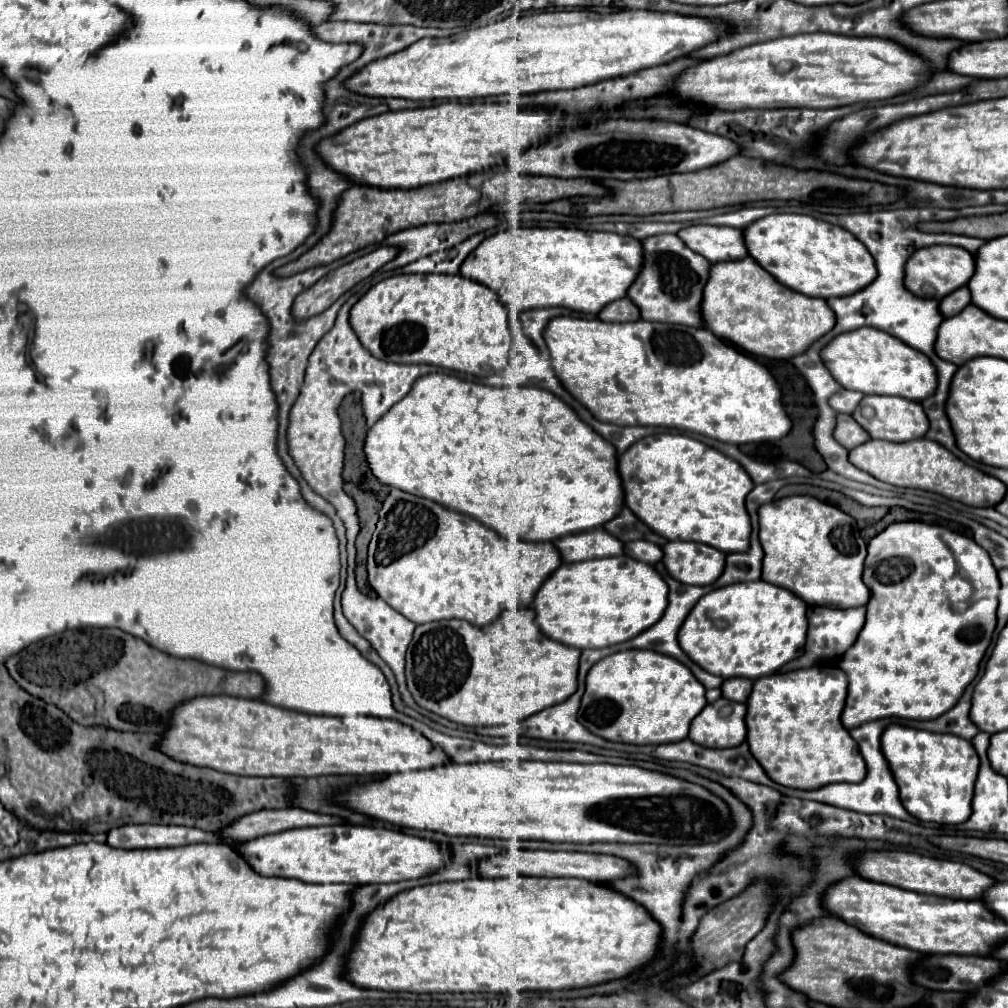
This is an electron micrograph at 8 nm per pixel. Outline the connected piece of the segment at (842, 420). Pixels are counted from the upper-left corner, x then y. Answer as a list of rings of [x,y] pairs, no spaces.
[[[838,414],[838,424],[836,424],[836,430],[834,430],[834,438],[838,442],[842,442],[842,446],[846,450],[850,450],[850,448],[856,448],[856,446],[864,444],[870,436],[850,414]]]

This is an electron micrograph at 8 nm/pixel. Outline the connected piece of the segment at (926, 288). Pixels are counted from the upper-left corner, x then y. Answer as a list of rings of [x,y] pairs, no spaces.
[[[928,246],[928,248],[916,250],[910,256],[910,260],[906,262],[904,284],[916,296],[942,300],[944,296],[948,296],[956,288],[966,286],[972,272],[974,272],[974,268],[976,268],[974,256],[968,250],[960,248],[960,246]]]

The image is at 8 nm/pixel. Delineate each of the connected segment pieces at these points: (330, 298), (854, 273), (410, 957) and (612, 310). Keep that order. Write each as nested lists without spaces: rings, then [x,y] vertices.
[[[380,246],[380,248],[376,248],[374,252],[370,252],[370,254],[366,254],[366,256],[360,256],[360,258],[356,258],[356,260],[352,260],[352,262],[348,262],[348,264],[344,264],[344,266],[332,270],[332,272],[328,272],[328,276],[320,278],[314,286],[310,286],[308,290],[304,290],[304,292],[296,298],[296,302],[294,302],[294,306],[292,306],[294,318],[304,320],[304,318],[308,318],[308,316],[320,314],[322,310],[326,310],[328,306],[332,306],[332,304],[334,304],[344,292],[348,292],[352,286],[356,286],[356,284],[362,282],[364,278],[372,276],[372,274],[374,274],[378,268],[382,268],[386,262],[394,260],[394,258],[398,256],[398,252],[400,252],[400,248],[396,248],[396,246]]]
[[[770,214],[744,230],[750,256],[780,284],[814,298],[834,298],[864,290],[878,276],[868,248],[842,226],[806,214]]]
[[[510,876],[510,878],[472,878],[462,882],[440,882],[440,884],[428,884],[418,886],[412,890],[404,890],[390,898],[384,906],[376,908],[368,920],[364,922],[364,928],[360,932],[360,938],[356,942],[356,948],[350,954],[348,964],[348,980],[362,988],[378,988],[378,990],[394,990],[394,992],[514,992],[526,991],[553,991],[570,990],[570,988],[588,988],[596,984],[604,984],[610,980],[620,980],[630,976],[636,970],[642,970],[644,966],[652,964],[656,960],[656,954],[660,950],[662,932],[660,924],[640,908],[634,900],[628,900],[628,896],[620,896],[620,892],[612,892],[612,888],[594,884],[588,880],[578,878],[528,878],[528,876]]]
[[[622,298],[622,300],[614,300],[612,304],[604,306],[604,310],[598,314],[598,318],[608,320],[608,322],[640,320],[640,310],[636,308],[636,304],[632,304],[632,300]]]

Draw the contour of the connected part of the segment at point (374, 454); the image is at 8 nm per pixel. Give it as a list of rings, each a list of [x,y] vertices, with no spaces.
[[[426,374],[414,382],[412,392],[408,392],[408,396],[404,400],[394,404],[392,410],[388,410],[368,430],[368,436],[364,442],[364,452],[366,452],[368,464],[372,468],[372,474],[382,484],[388,484],[392,488],[400,488],[404,492],[428,498],[428,500],[436,500],[438,504],[442,504],[450,510],[474,516],[484,526],[496,530],[504,538],[522,538],[522,540],[530,540],[530,542],[556,540],[556,538],[566,536],[566,534],[600,528],[608,520],[618,516],[618,512],[624,506],[624,490],[620,484],[620,474],[616,472],[616,464],[618,464],[616,448],[612,448],[612,444],[608,444],[608,440],[604,440],[602,436],[596,436],[596,432],[592,432],[592,428],[588,428],[588,424],[582,422],[578,418],[578,414],[564,400],[560,400],[556,394],[552,394],[544,388],[534,388],[534,386],[492,388],[492,386],[466,382],[466,380],[460,380],[460,378],[450,376],[450,374]]]

